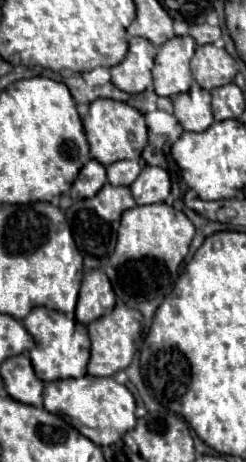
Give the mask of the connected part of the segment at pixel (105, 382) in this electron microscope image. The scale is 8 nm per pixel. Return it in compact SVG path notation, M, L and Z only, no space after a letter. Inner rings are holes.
M86 374L82 378L48 382L44 386L44 408L52 414L68 418L68 422L96 446L110 446L112 442L118 442L136 424L134 396L114 378L96 378Z

